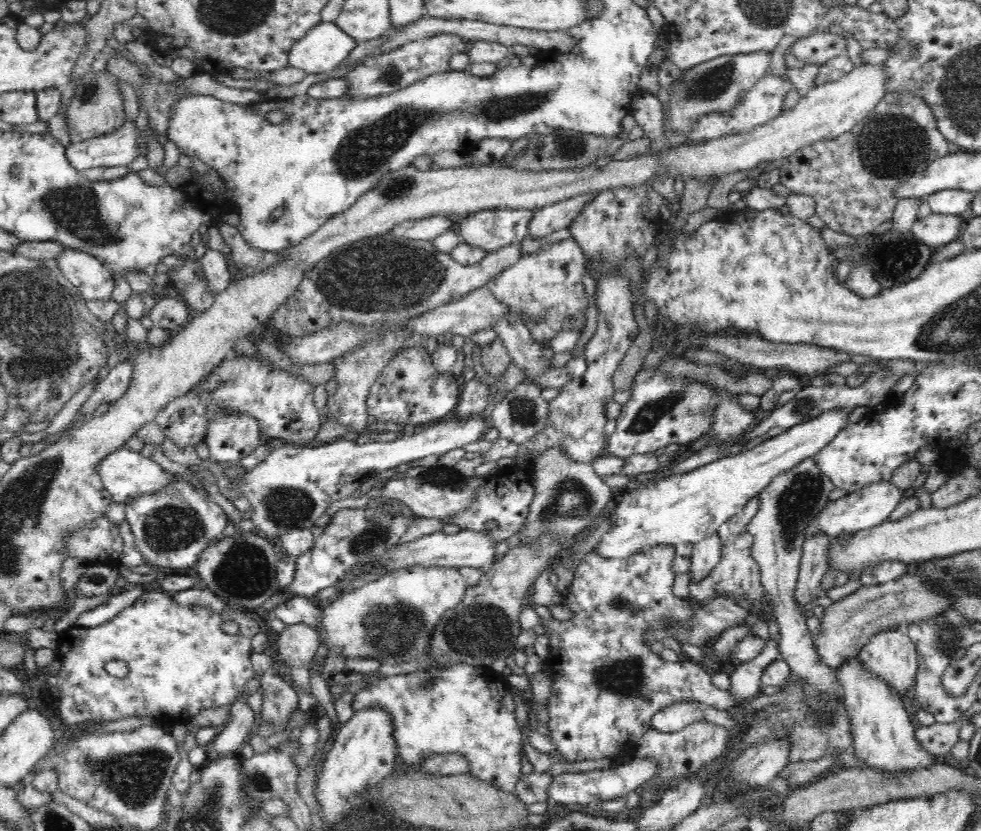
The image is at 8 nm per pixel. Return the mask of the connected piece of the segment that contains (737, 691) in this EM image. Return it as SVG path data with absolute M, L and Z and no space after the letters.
M768 639L764 642L764 648L760 654L756 654L752 660L741 662L730 675L731 686L728 693L734 697L734 706L740 707L748 702L756 692L761 691L761 677L764 668L778 659L780 656L779 641Z

